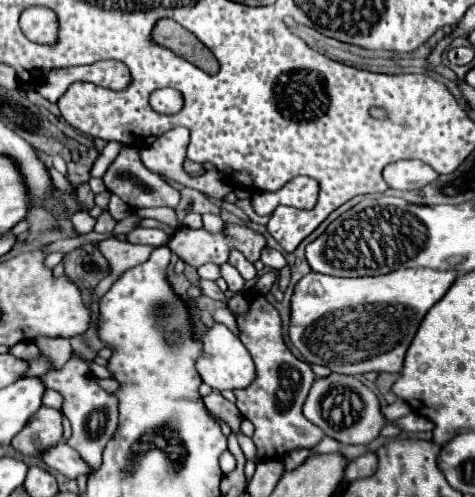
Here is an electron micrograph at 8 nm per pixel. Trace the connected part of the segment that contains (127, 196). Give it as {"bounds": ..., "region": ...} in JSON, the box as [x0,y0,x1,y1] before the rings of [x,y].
{"bounds":[103,146,179,210],"region":[[[125,146],[117,158],[111,162],[111,166],[107,168],[105,176],[103,176],[103,182],[105,182],[105,188],[113,194],[117,194],[125,204],[129,204],[131,208],[139,210],[139,208],[155,208],[155,206],[169,206],[169,208],[175,208],[179,204],[179,192],[169,186],[159,174],[153,174],[149,172],[141,158],[139,158],[139,150],[133,148],[133,146]]]}

